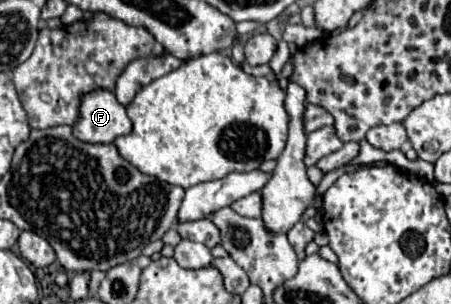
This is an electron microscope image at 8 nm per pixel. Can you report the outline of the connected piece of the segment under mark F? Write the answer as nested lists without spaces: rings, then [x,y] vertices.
[[[94,89],[82,95],[80,115],[72,129],[80,141],[112,143],[116,137],[132,131],[132,121],[112,91]]]

